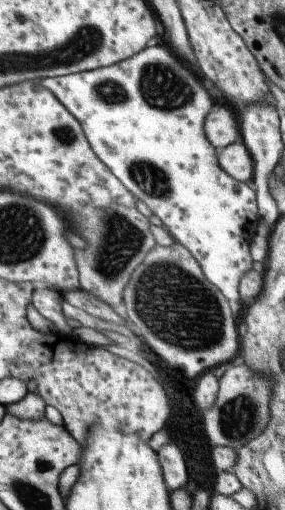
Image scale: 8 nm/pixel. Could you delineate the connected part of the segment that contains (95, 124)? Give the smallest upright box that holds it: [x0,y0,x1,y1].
[40,41,261,307]

